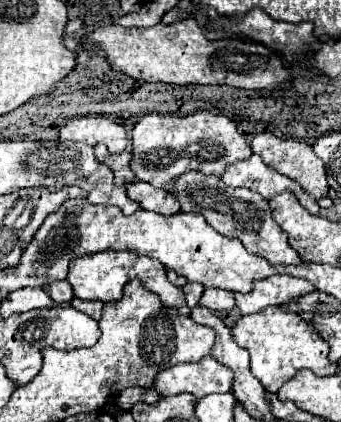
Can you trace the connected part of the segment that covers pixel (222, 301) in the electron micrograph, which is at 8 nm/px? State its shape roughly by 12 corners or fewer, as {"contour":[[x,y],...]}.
{"contour":[[205,289],[201,307],[227,313],[235,307],[233,293]]}

